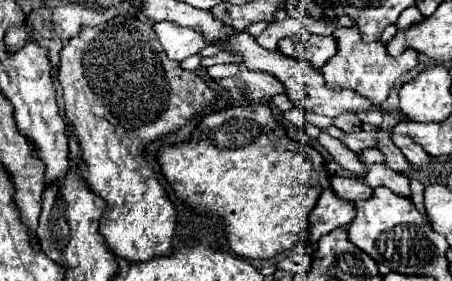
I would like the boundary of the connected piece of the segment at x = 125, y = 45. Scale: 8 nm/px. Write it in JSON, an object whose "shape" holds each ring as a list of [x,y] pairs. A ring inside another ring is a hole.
{"shape":[[[116,18],[114,22],[106,22],[104,28],[82,28],[82,34],[72,38],[60,52],[58,78],[64,88],[66,116],[74,124],[74,132],[80,140],[82,162],[86,164],[86,184],[106,202],[106,210],[100,218],[100,234],[106,246],[116,258],[128,262],[146,262],[172,254],[176,210],[164,188],[158,184],[154,170],[142,158],[142,150],[148,142],[184,126],[216,98],[216,92],[194,72],[186,72],[178,62],[170,60],[162,52],[162,46],[158,46],[152,26],[138,18]]]}

